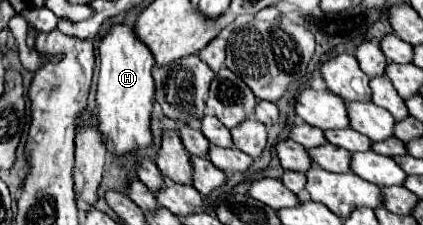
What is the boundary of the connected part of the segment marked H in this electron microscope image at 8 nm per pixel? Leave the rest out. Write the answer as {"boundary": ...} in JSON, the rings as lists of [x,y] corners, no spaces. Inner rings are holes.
{"boundary":[[[113,23],[109,33],[99,39],[99,85],[97,85],[97,117],[99,129],[107,137],[109,147],[117,155],[133,153],[141,147],[151,145],[151,107],[153,107],[153,77],[151,67],[155,63],[149,47],[139,41],[133,25],[129,23]]]}

